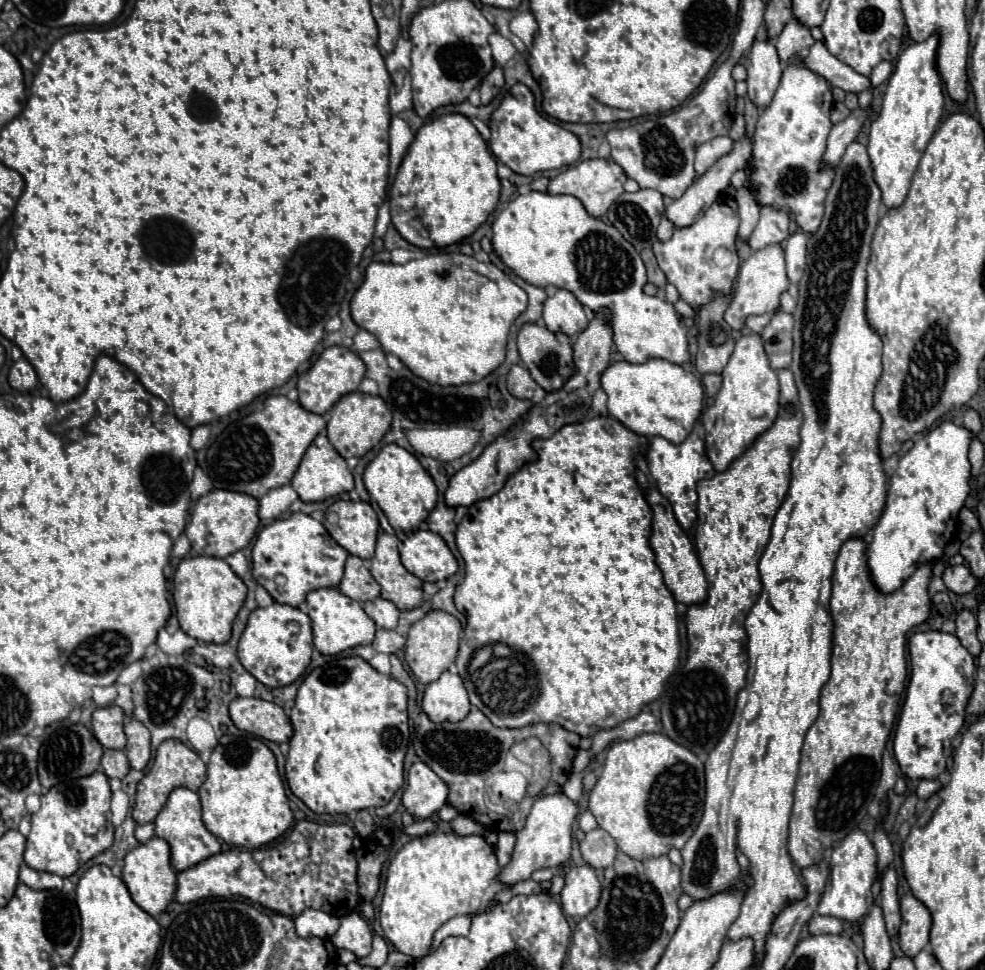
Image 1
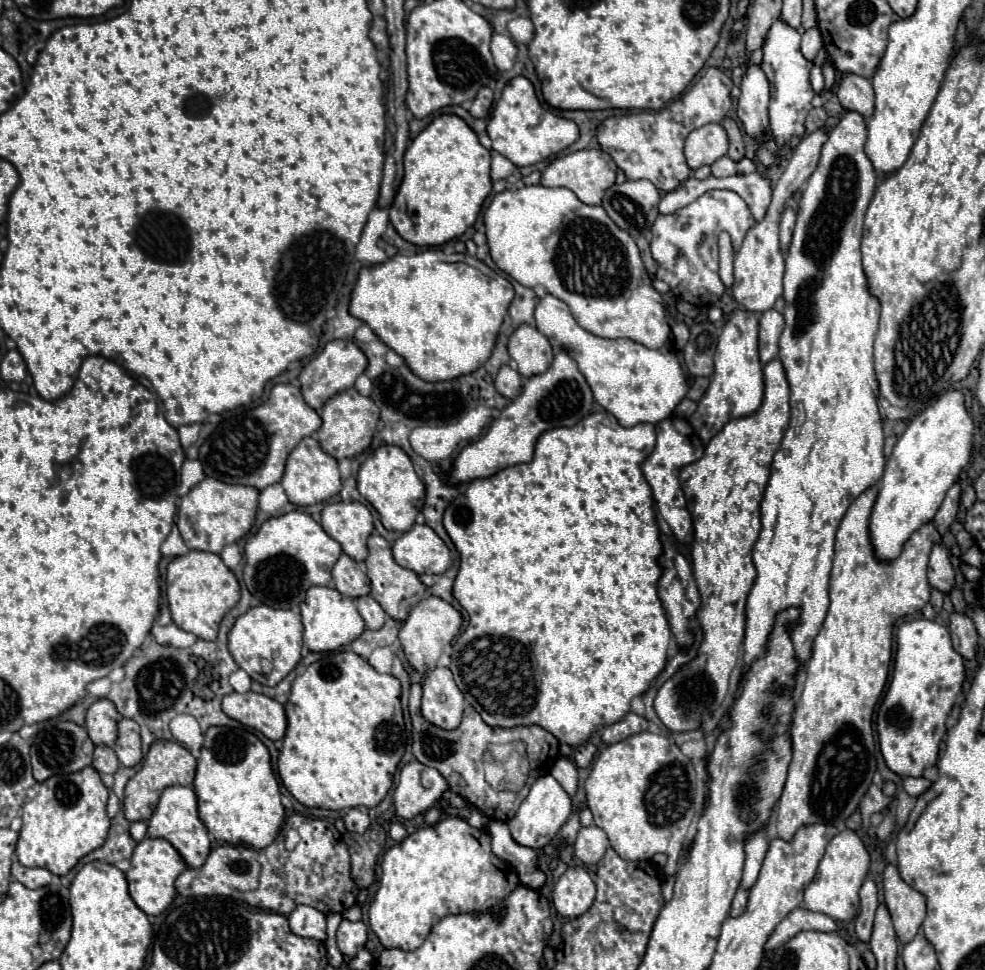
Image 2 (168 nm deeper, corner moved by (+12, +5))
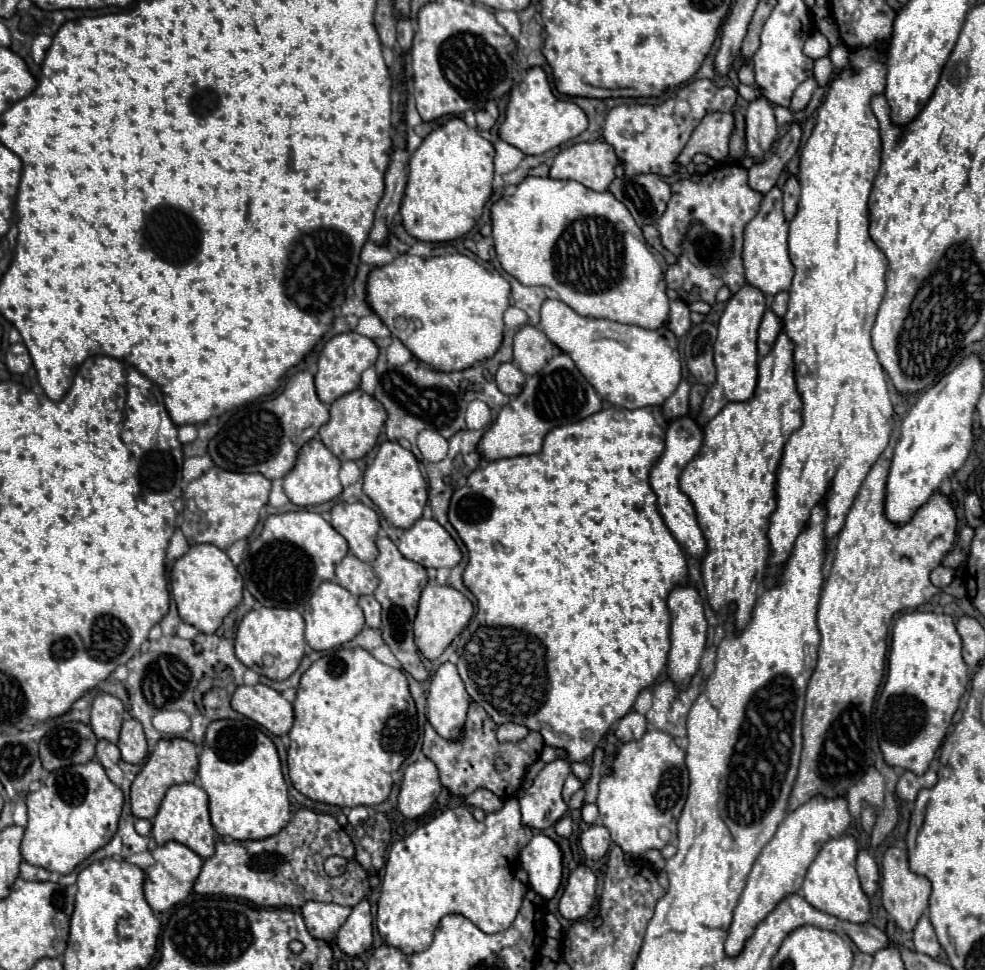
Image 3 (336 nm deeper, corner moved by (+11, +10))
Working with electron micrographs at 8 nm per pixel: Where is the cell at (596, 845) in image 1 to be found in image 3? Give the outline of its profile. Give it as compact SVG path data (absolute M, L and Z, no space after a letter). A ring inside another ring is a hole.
M592 824L582 832L580 844L588 860L600 860L610 848L610 832L602 824Z

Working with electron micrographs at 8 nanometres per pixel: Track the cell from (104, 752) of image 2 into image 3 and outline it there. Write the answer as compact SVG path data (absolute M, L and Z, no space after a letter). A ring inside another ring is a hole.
M98 740L96 744L96 756L94 756L104 768L112 768L114 764L120 762L120 750L116 744L108 740Z

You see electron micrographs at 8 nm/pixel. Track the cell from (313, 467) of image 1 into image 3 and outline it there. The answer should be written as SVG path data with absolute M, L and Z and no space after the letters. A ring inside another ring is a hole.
M314 438L302 446L294 470L284 476L284 492L296 506L314 506L330 502L342 494L338 470L340 470L340 460L318 438Z

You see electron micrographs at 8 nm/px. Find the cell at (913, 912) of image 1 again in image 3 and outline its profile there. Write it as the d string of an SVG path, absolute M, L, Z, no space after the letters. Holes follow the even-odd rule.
M888 848L882 860L882 882L880 882L880 890L882 890L882 904L886 908L886 912L890 914L890 918L896 922L898 928L912 932L918 918L924 914L926 906L928 906L928 896L930 896L930 882L924 876L914 874L908 868L908 856L906 850L902 848Z

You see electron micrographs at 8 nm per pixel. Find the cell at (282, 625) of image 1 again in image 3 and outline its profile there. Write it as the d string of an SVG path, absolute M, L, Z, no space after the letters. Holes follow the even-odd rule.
M260 608L250 610L236 632L234 640L238 660L252 668L254 672L270 678L270 680L286 680L294 674L300 660L304 658L304 618L296 610L288 608Z

